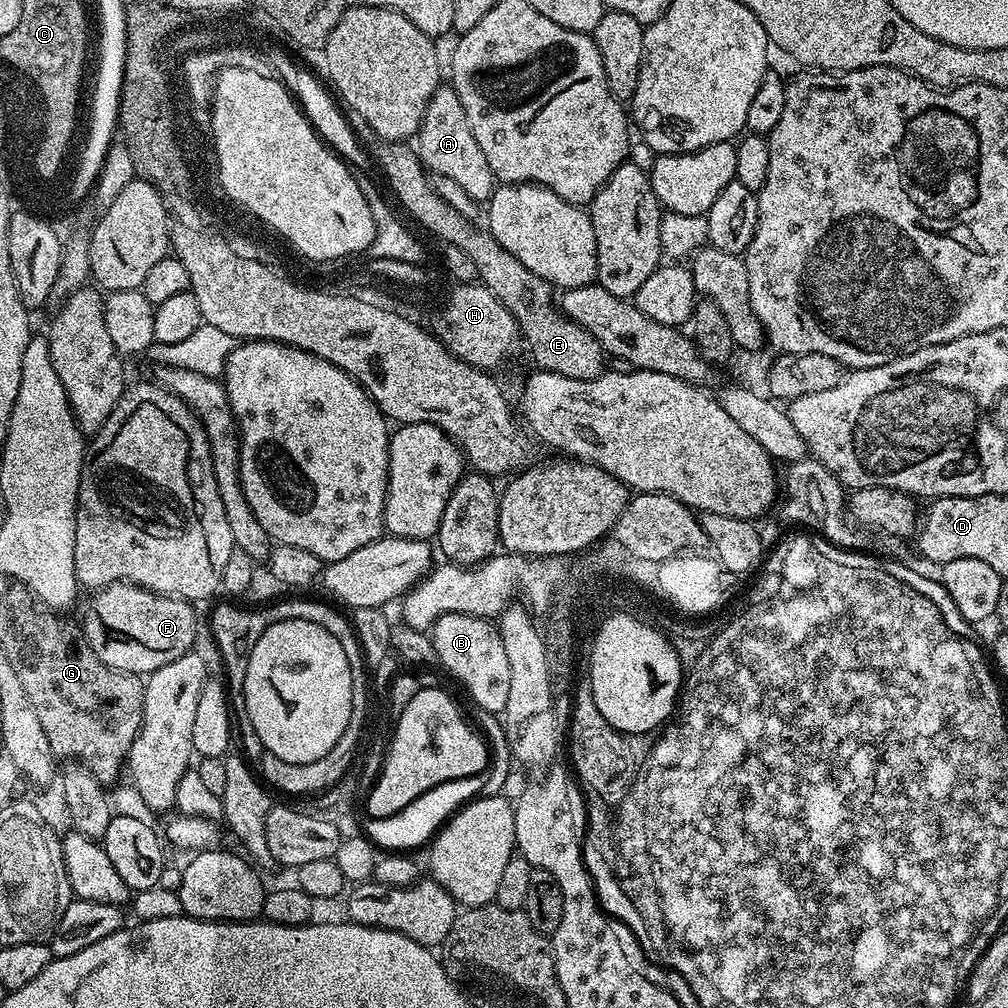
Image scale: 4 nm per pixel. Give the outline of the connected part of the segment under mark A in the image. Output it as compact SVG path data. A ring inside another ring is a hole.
M450 86L437 88L430 98L420 131L414 137L414 148L429 173L458 182L458 186L462 186L462 190L466 190L466 194L477 202L491 200L498 181L490 166L486 166L482 149L478 142L474 142L474 130L470 130L470 122L466 122L466 110L462 110L462 102Z

